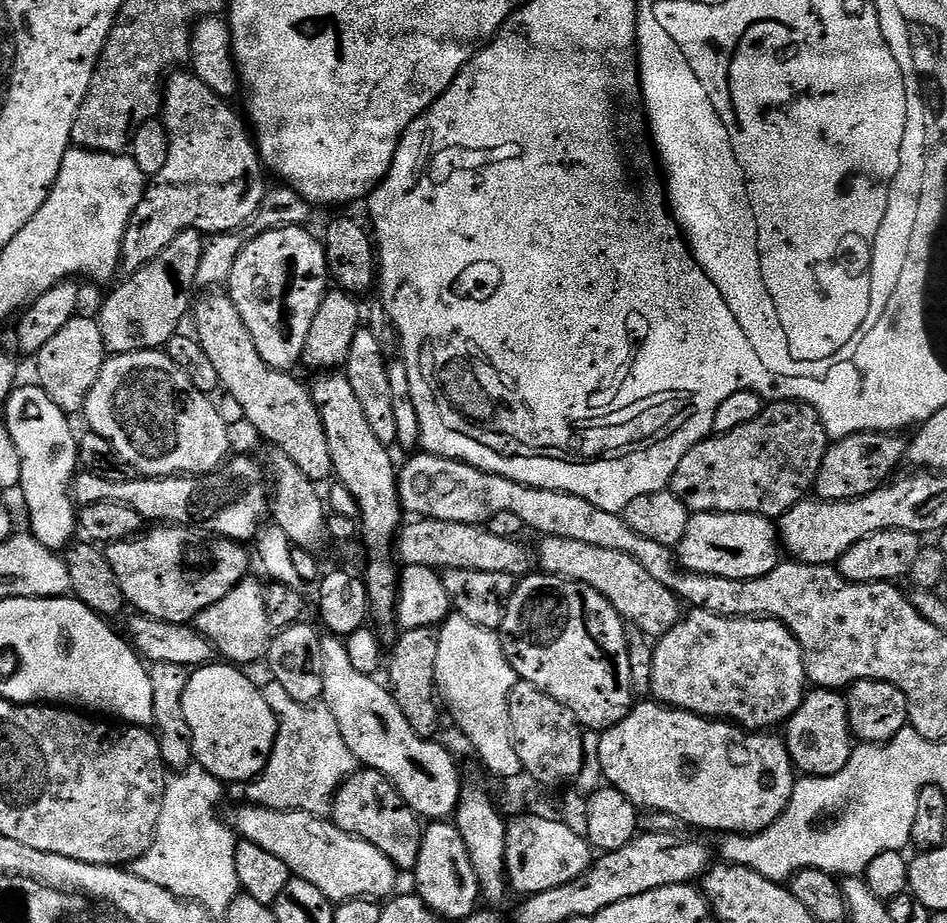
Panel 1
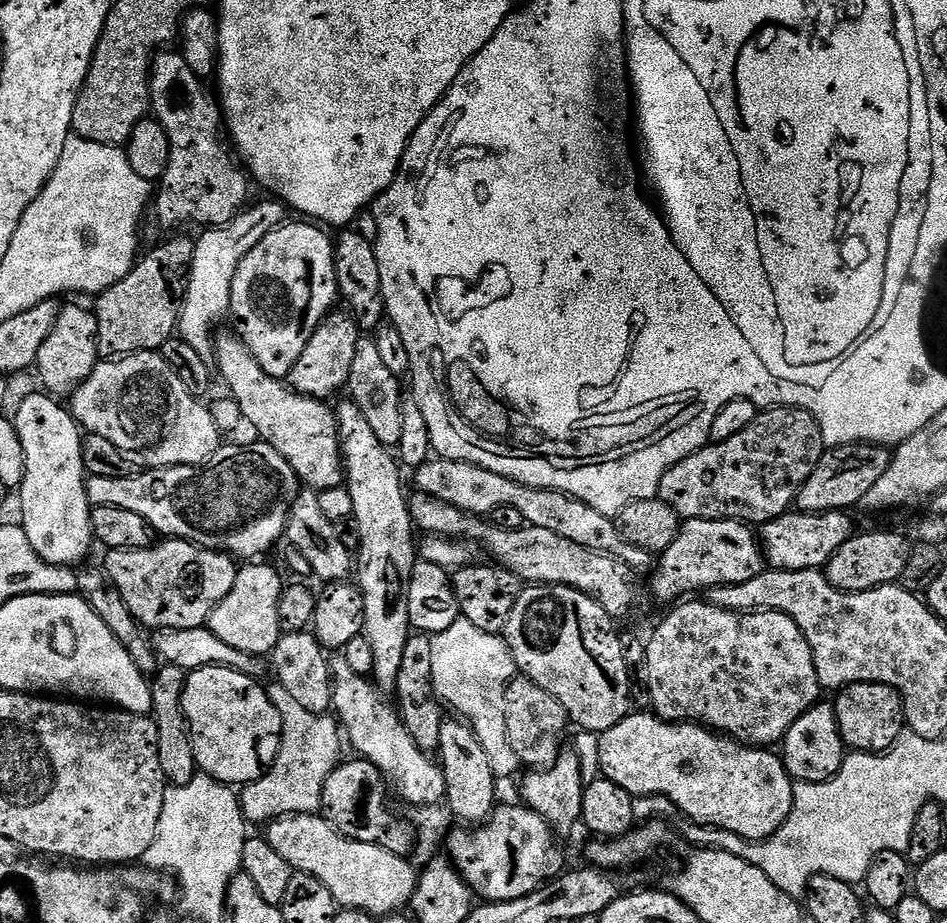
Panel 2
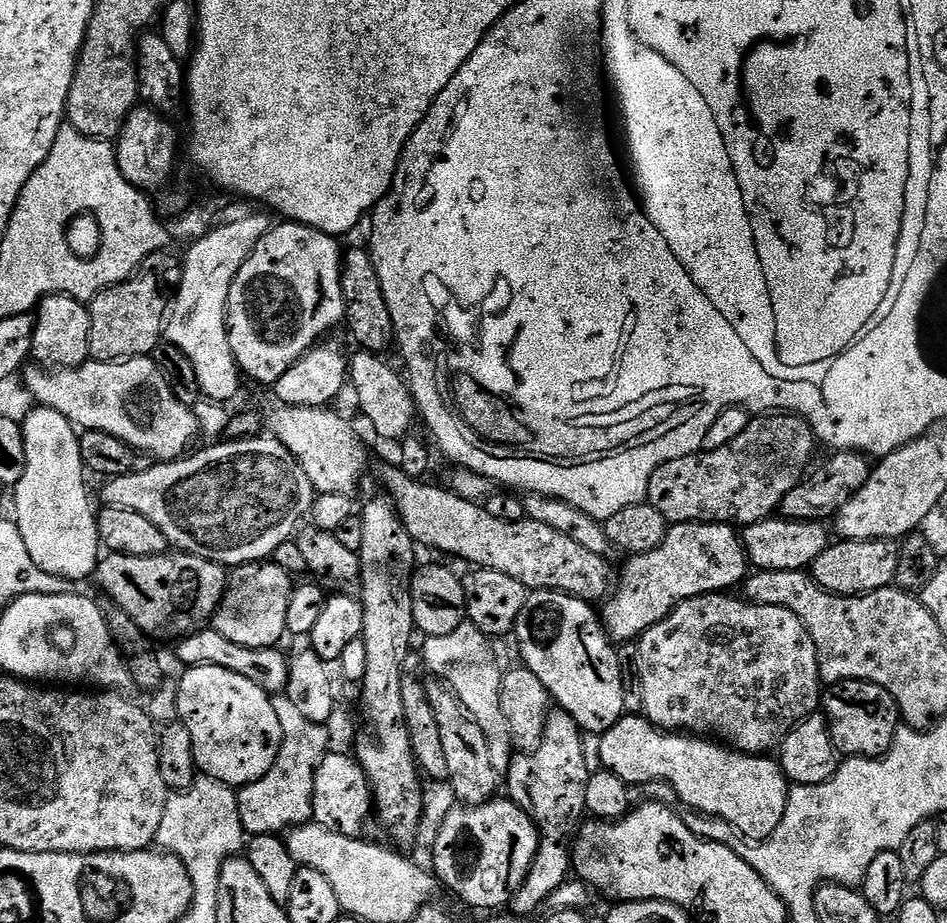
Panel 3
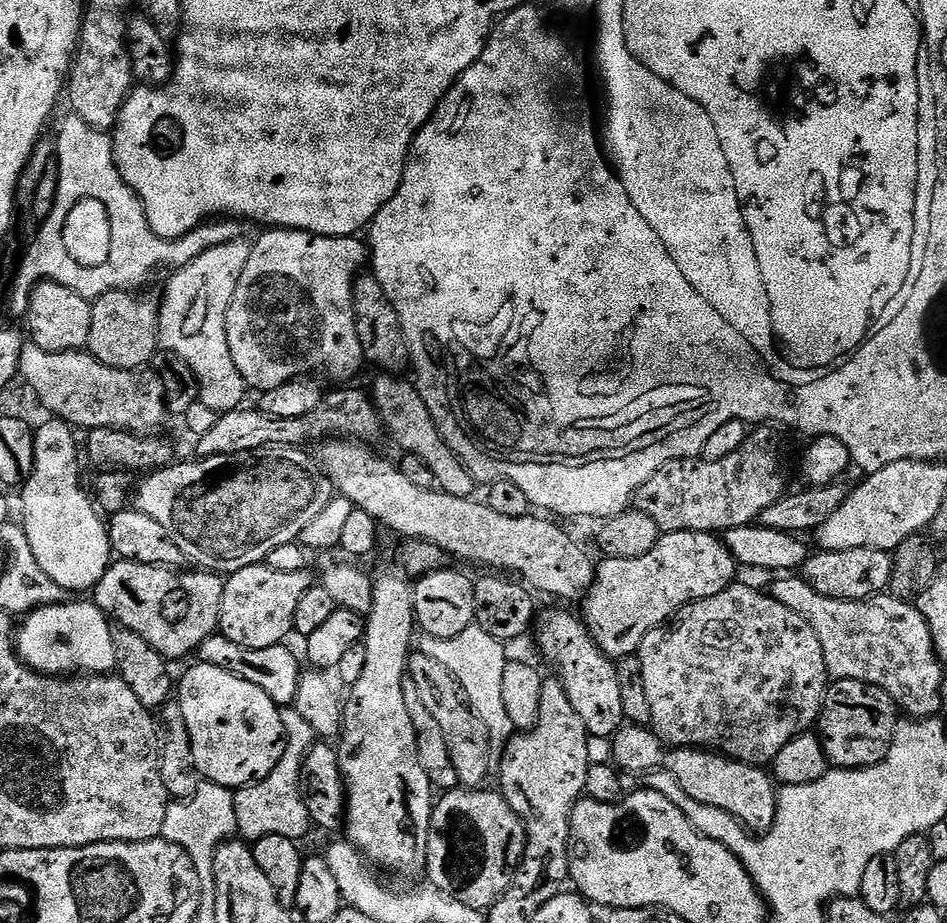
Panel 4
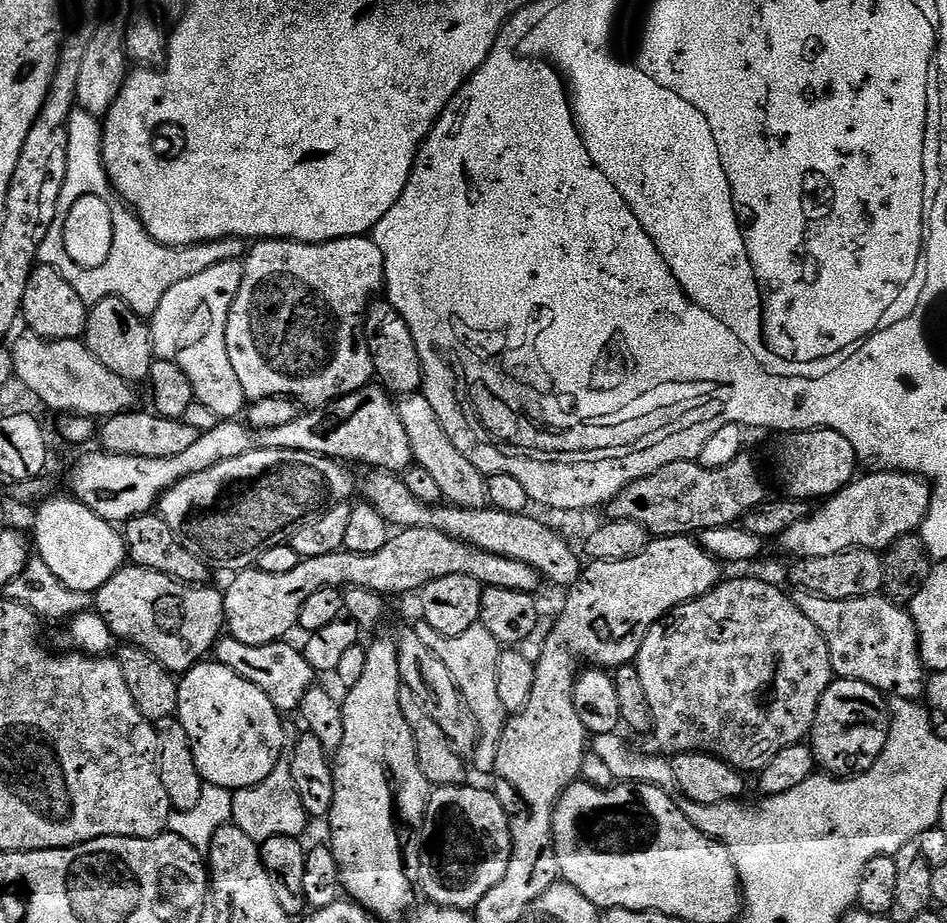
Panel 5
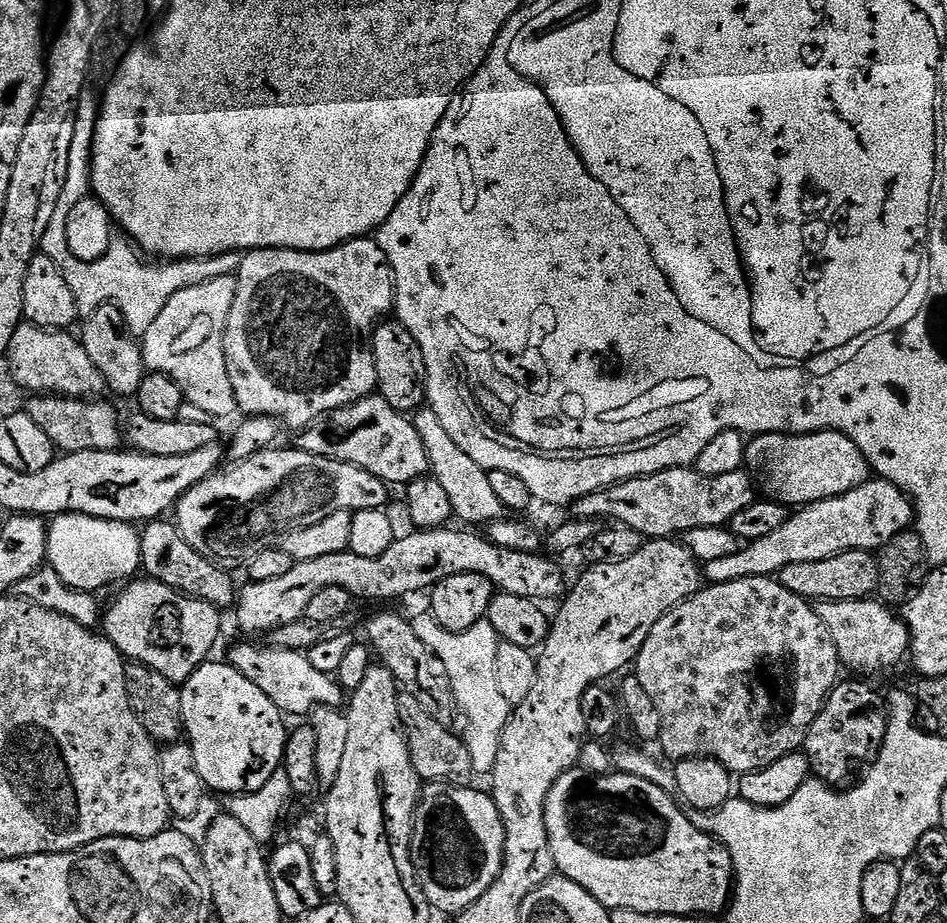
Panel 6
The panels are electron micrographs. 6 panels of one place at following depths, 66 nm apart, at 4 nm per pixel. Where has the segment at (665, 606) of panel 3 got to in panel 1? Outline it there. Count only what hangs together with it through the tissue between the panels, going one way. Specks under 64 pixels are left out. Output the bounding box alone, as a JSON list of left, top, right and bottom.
[678,512,782,580]

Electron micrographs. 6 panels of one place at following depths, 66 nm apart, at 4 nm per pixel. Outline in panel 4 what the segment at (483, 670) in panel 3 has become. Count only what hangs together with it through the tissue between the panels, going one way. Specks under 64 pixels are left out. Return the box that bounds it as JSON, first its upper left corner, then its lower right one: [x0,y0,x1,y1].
[419,622,514,753]

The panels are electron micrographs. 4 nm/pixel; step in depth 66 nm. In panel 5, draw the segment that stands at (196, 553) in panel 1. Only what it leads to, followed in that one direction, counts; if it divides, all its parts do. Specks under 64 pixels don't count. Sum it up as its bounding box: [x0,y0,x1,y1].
[94,566,225,674]

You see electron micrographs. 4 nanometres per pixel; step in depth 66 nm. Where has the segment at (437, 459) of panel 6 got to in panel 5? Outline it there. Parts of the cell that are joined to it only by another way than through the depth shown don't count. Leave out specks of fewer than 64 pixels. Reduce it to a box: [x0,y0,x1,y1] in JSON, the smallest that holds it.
[396,394,486,508]

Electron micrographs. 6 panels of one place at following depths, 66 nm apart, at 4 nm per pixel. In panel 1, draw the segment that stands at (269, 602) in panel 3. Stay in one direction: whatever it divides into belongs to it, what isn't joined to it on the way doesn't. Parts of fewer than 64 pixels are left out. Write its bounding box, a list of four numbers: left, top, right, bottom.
[194,578,270,666]

